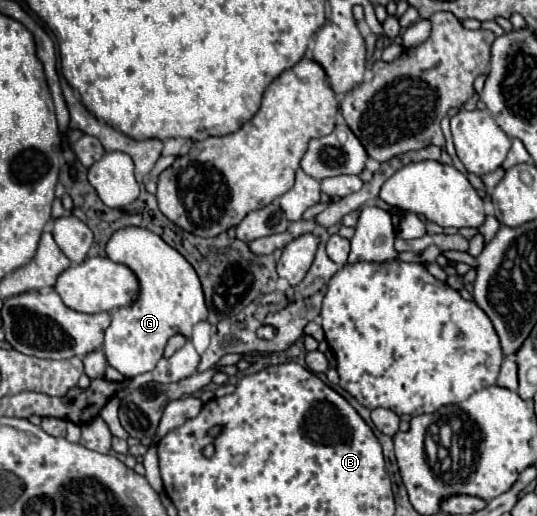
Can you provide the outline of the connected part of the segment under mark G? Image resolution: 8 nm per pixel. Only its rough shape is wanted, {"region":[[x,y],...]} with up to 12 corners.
{"region":[[155,232],[105,244],[141,284],[111,312],[107,362],[155,368],[173,334],[207,320],[193,266]]}

